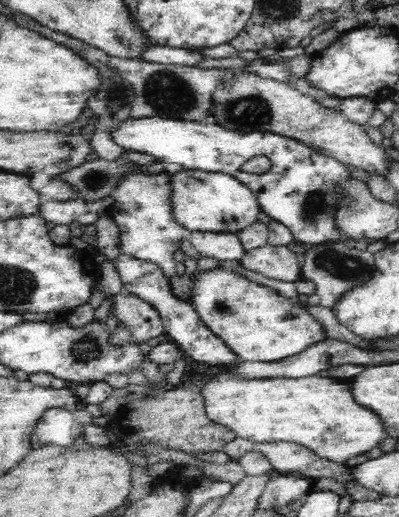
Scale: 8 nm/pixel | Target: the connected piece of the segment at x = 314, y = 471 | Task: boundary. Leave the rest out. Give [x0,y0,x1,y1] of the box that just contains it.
[223,437,381,501]

